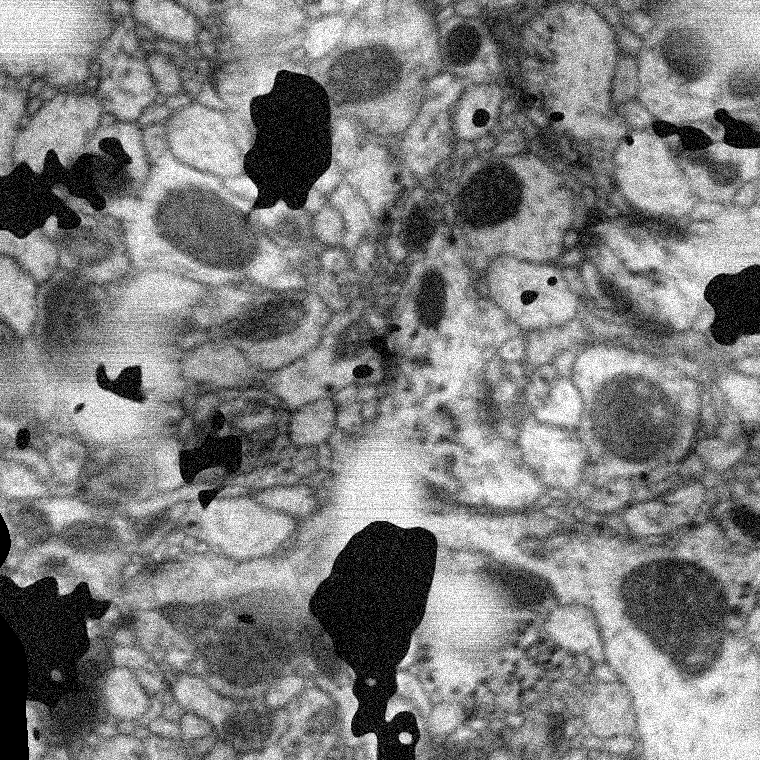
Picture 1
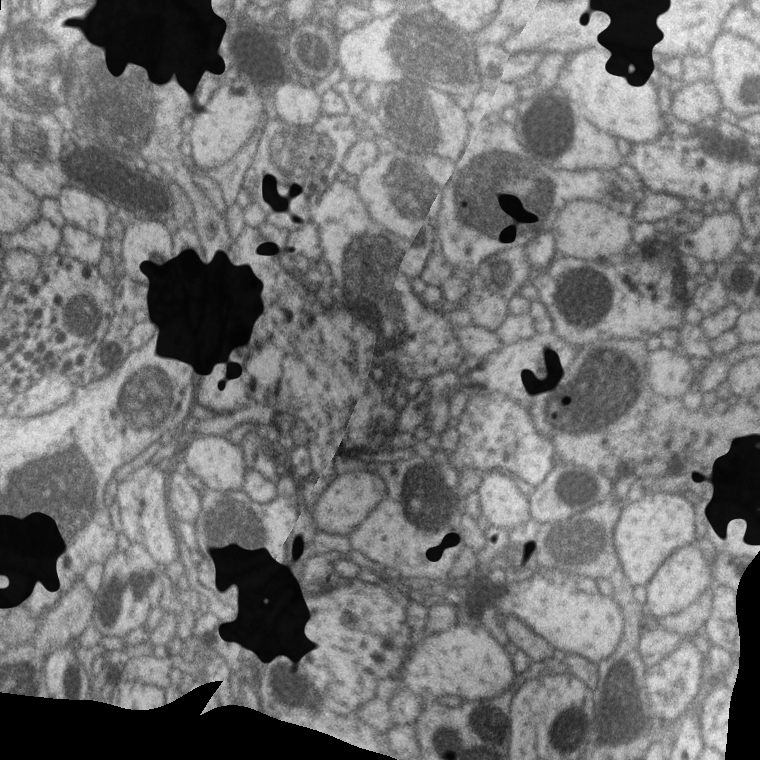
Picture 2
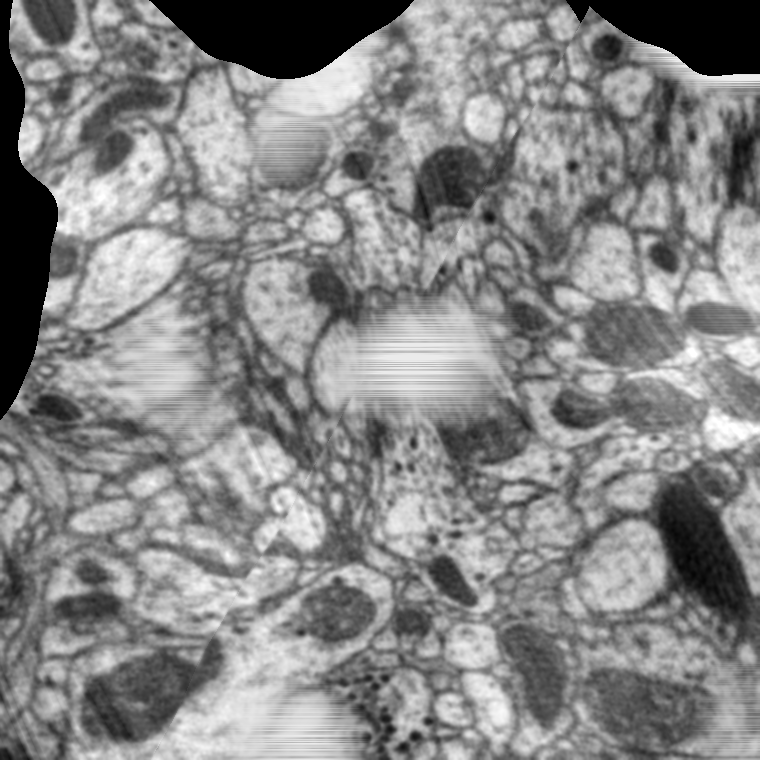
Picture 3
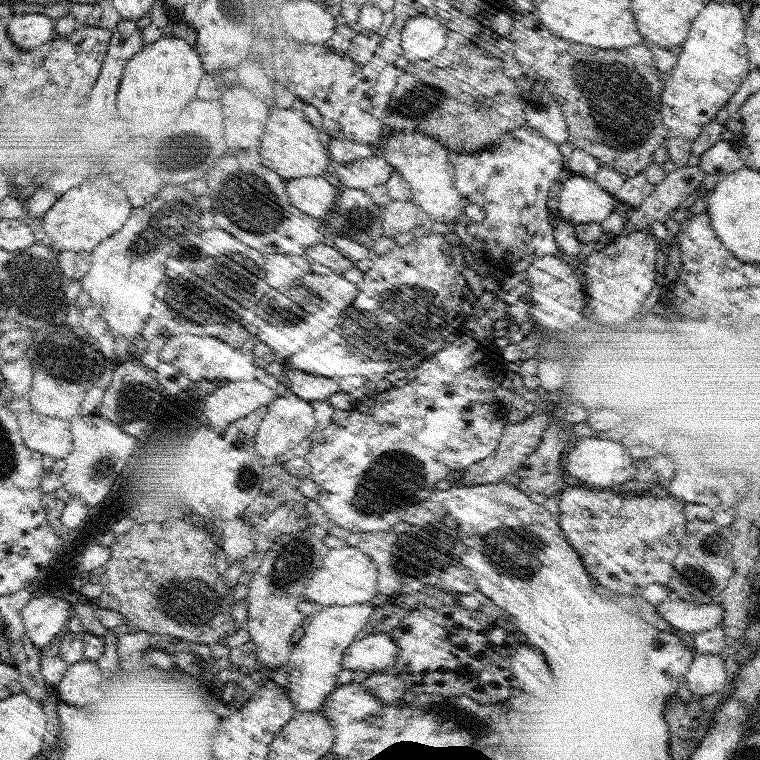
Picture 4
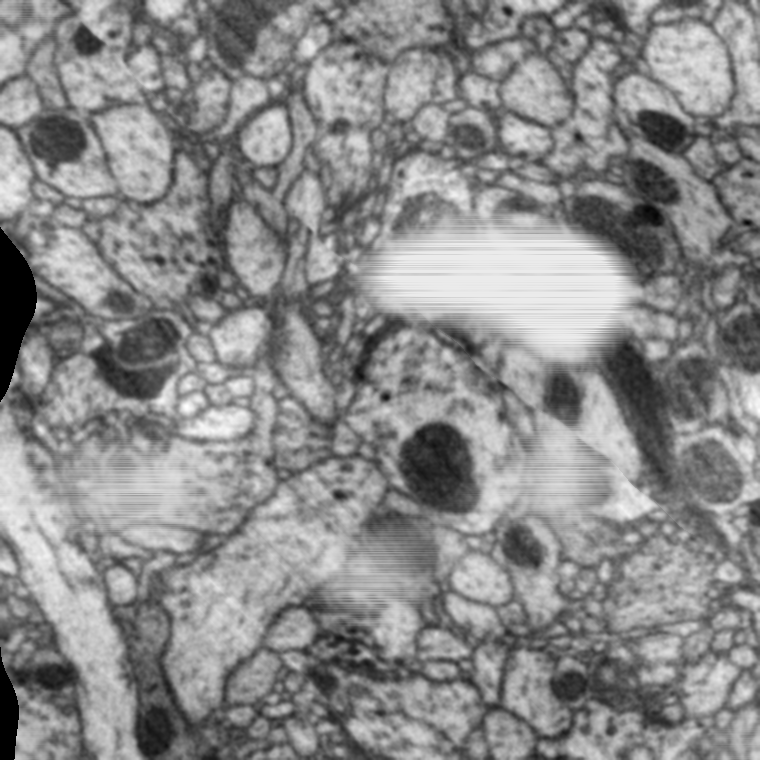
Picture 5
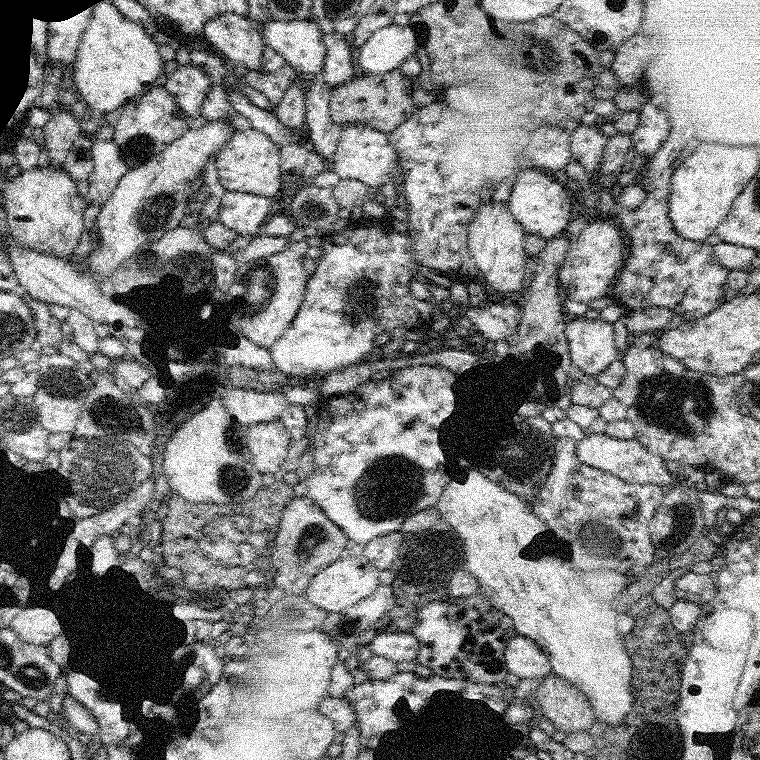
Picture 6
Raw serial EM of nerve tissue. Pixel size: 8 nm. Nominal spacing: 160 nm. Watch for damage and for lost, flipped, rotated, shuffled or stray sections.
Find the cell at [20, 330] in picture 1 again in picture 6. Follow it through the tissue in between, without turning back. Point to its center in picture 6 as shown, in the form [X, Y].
[45, 211]

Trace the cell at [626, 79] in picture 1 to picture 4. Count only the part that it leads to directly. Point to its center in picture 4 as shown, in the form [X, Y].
[674, 187]

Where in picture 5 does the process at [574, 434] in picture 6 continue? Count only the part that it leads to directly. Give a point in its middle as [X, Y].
[207, 485]

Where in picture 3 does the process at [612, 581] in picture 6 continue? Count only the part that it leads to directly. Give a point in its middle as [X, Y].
[54, 640]

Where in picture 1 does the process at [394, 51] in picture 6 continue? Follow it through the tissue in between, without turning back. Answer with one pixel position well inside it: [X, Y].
[323, 35]

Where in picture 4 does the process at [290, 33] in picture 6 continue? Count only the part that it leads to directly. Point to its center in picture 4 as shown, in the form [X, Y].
[305, 21]

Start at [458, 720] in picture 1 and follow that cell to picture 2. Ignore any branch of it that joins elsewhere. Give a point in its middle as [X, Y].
[21, 266]

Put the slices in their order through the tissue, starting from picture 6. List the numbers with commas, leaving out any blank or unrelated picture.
6, 5, 4, 3, 2, 1

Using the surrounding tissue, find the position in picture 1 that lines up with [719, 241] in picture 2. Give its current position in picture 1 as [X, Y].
[192, 23]

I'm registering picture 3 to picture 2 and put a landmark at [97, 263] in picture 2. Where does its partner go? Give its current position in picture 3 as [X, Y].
[445, 689]

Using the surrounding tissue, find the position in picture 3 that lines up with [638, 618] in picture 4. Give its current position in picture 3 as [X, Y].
[154, 660]

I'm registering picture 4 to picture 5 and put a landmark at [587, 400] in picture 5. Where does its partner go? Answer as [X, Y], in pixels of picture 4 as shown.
[225, 427]

